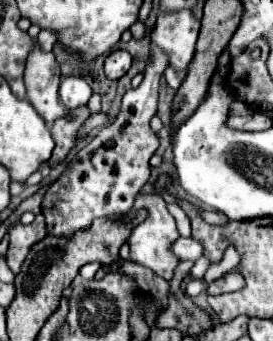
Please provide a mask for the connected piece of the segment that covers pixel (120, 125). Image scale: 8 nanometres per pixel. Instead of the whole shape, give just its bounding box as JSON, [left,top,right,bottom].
[41,42,169,238]

